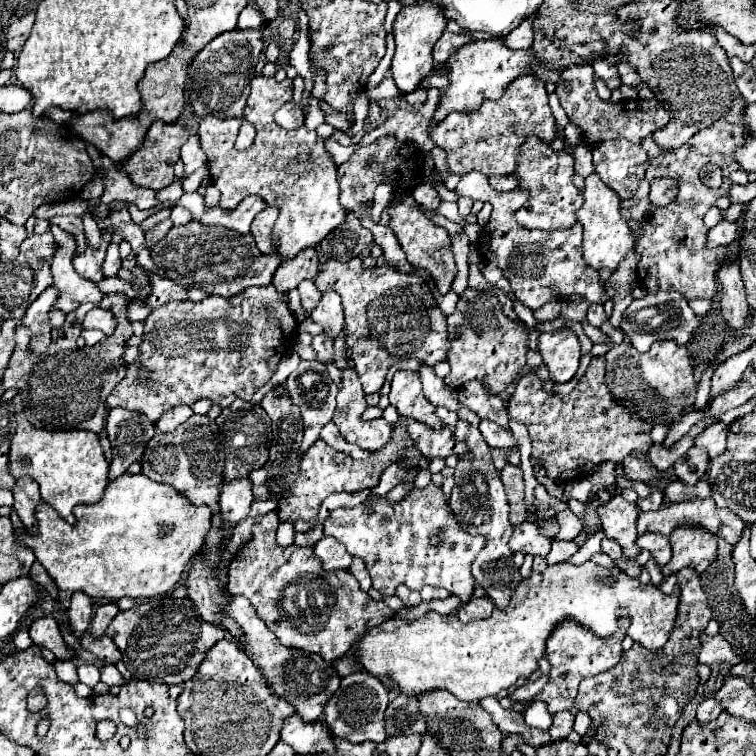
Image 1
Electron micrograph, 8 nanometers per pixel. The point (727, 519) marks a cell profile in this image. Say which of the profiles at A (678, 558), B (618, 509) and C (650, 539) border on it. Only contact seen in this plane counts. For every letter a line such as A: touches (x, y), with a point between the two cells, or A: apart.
A: touches (697, 525)
B: touches (635, 523)
C: touches (654, 532)

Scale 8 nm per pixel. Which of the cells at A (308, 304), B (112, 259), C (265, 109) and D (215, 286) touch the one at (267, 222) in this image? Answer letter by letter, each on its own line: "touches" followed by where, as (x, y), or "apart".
A: apart
B: apart
C: touches (274, 224)
D: touches (257, 246)

